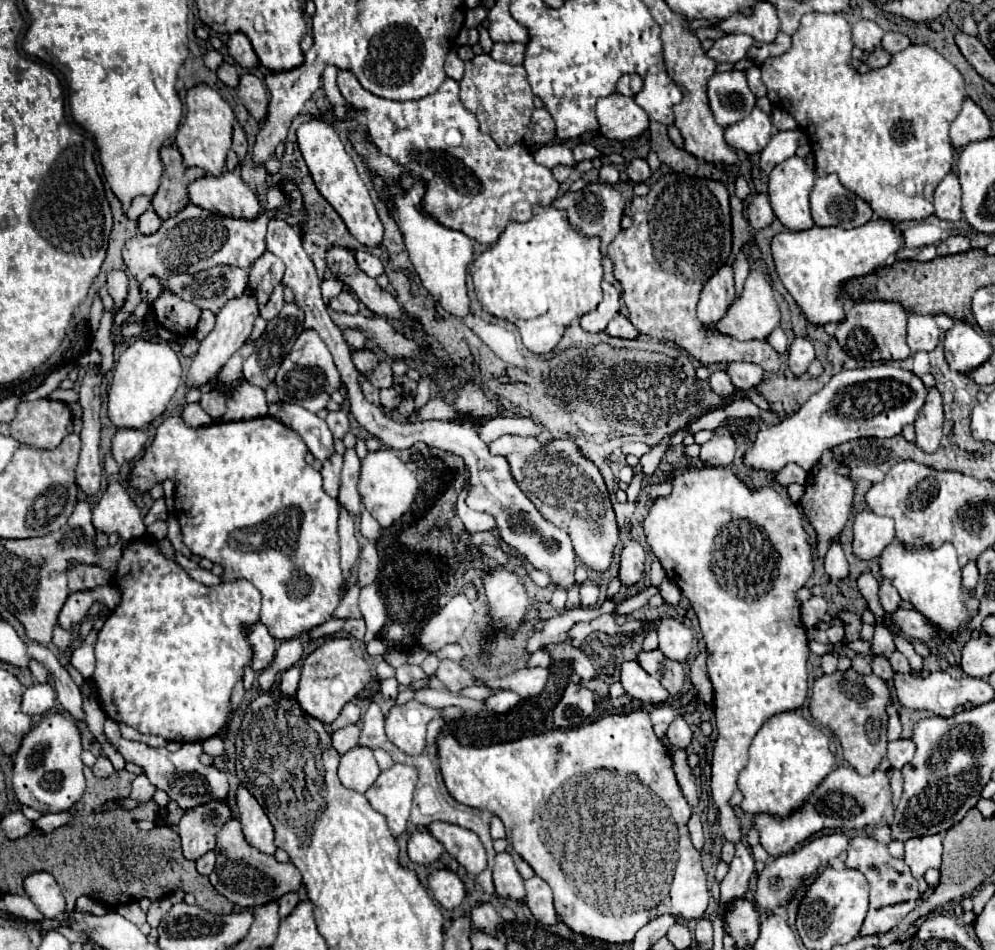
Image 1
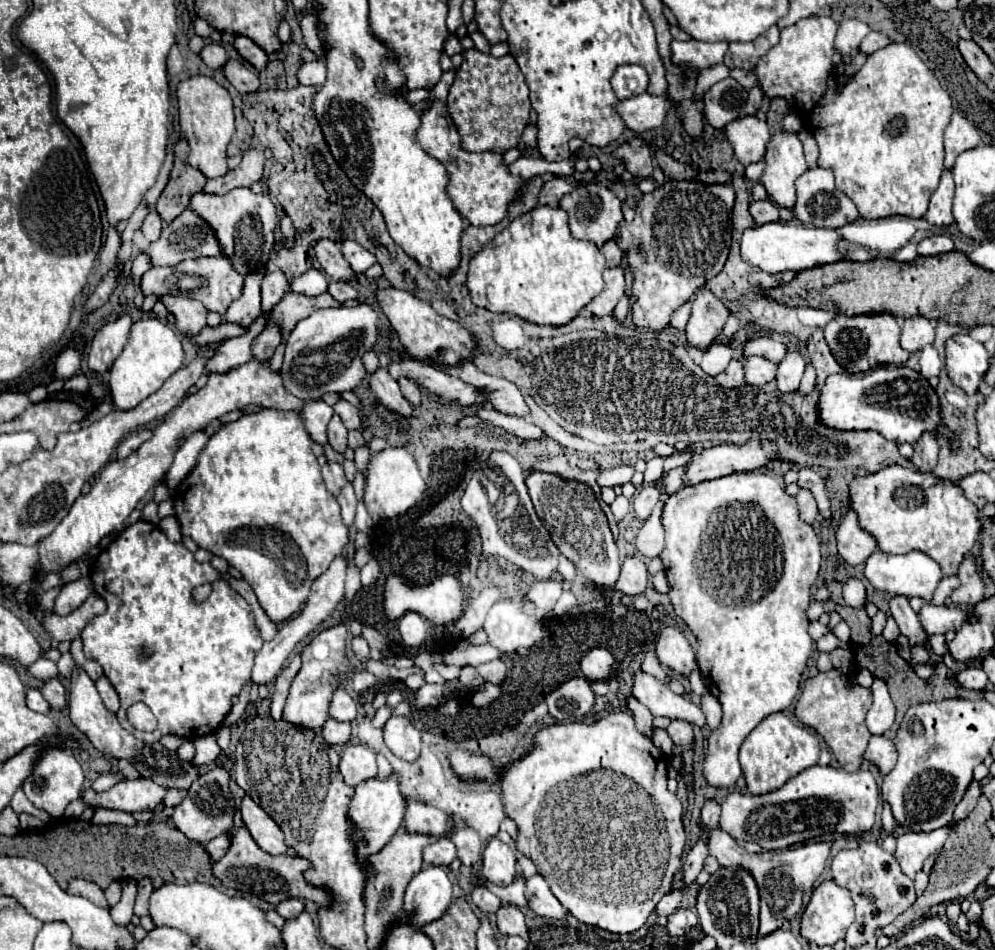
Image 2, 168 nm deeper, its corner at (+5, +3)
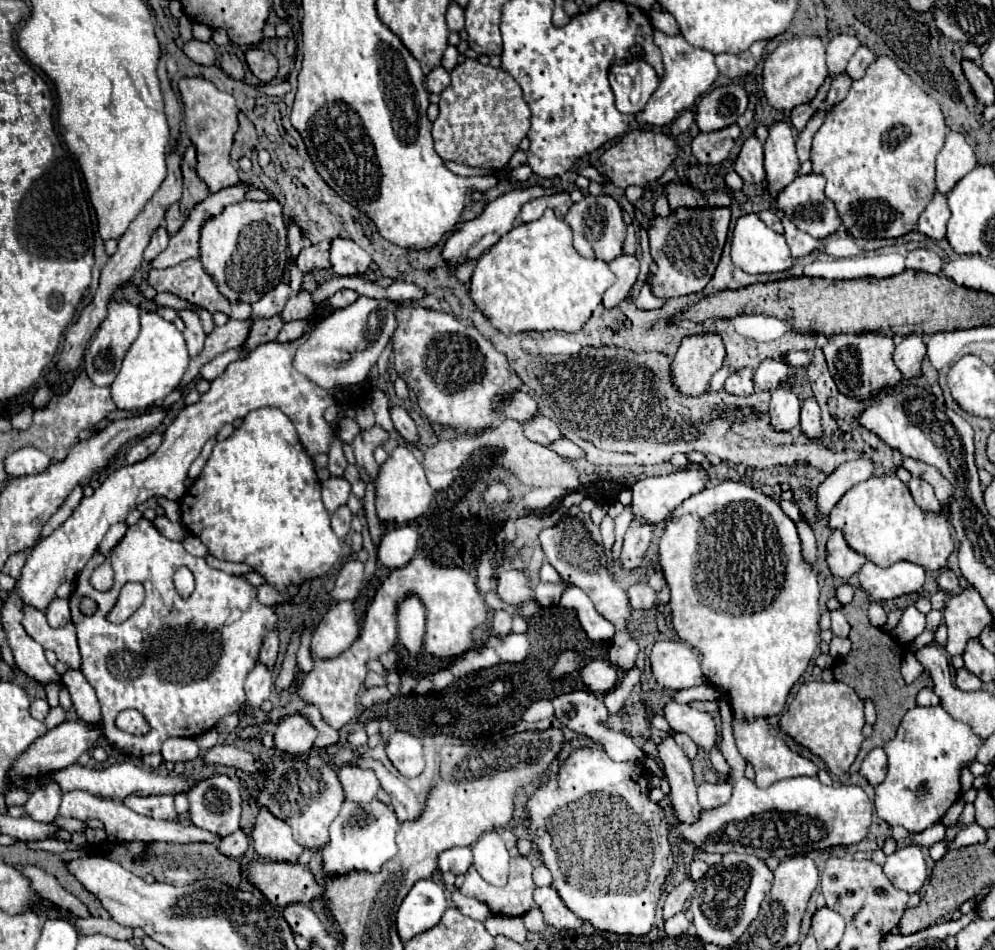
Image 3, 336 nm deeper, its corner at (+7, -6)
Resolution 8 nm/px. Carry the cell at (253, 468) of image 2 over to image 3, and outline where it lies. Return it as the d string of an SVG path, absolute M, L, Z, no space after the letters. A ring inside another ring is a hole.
M280 409L248 413L228 439L216 443L200 477L178 503L186 531L198 537L216 559L246 563L276 591L324 577L342 553L342 541L332 531L330 513L320 497L320 481L312 459L304 447L300 449L296 427Z

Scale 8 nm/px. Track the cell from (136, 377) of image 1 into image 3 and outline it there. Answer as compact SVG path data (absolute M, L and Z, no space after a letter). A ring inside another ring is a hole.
M144 311L140 315L140 335L128 349L122 369L112 383L112 399L118 409L124 411L140 411L156 401L162 401L170 395L170 391L182 381L182 375L188 367L188 351L182 333L174 327L174 323L164 321L154 311Z

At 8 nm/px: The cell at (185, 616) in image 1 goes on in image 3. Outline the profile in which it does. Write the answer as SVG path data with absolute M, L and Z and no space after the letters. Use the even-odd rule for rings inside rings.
M148 519L128 527L122 541L112 549L114 585L108 591L96 591L90 577L106 559L94 553L84 571L80 571L70 597L82 655L80 671L98 695L106 739L114 747L140 757L158 753L170 737L196 739L214 729L218 719L238 713L246 703L246 675L256 665L266 631L276 627L274 609L256 601L256 589L250 583L238 575L212 569L204 559L190 555L182 543L166 539ZM178 567L188 567L196 579L196 589L188 599L180 597L174 587ZM130 581L144 585L144 603L122 625L112 625L106 613L116 603L120 589ZM82 597L90 597L96 603L92 615L82 613ZM128 707L138 709L148 719L148 735L136 737L116 727L116 715Z

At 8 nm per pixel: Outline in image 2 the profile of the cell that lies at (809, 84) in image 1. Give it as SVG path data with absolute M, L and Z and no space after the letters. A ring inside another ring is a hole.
M810 16L796 24L782 28L780 42L762 56L754 68L760 88L770 98L786 98L792 106L808 114L808 124L814 126L812 134L820 148L818 166L830 168L836 176L836 186L858 208L866 220L886 216L922 218L928 208L928 200L940 182L944 170L944 146L942 134L954 112L948 92L934 78L932 70L920 60L920 56L908 44L890 44L864 62L862 70L852 76L842 92L836 92L836 76L832 66L836 22L830 16Z

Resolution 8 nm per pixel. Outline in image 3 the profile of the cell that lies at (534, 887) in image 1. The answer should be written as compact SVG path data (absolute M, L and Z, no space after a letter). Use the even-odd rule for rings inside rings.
M538 887L534 891L534 901L544 915L544 921L556 929L578 929L584 923L560 901L552 887Z

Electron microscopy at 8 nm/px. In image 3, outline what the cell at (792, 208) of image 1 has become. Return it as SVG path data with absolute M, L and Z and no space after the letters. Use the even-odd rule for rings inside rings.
M784 121L770 127L770 135L764 143L764 169L770 195L778 195L798 177L800 161L796 155L794 137L790 125Z

